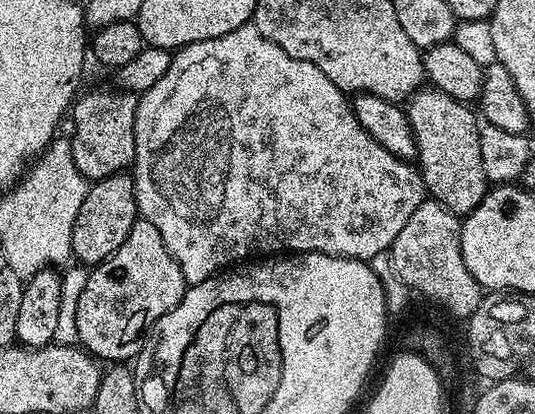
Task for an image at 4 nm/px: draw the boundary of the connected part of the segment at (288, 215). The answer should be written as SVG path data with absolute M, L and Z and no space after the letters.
M252 24L235 28L235 32L227 32L218 38L182 46L172 55L167 72L150 90L140 95L137 103L135 156L131 173L138 215L159 228L159 236L163 236L167 252L171 252L171 256L179 264L189 286L199 284L234 264L244 263L260 255L257 254L260 250L265 256L277 256L282 252L308 252L373 260L376 254L381 254L384 250L386 253L392 247L395 236L399 236L399 231L403 229L403 224L411 220L411 212L415 212L415 208L419 208L419 204L427 198L420 169L406 159L397 158L387 152L387 148L380 146L361 127L359 120L353 115L353 107L346 91L331 84L331 80L327 80L327 76L323 76L323 72L319 72L315 64L300 62L287 56L287 52L283 52L279 44L267 40L267 36L263 36L263 32L259 32L259 28Z

